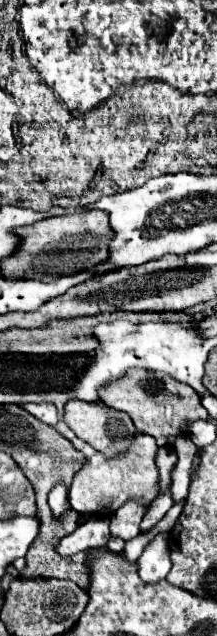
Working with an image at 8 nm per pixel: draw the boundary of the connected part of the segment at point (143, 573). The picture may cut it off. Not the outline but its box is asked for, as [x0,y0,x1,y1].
[137,533,171,583]

